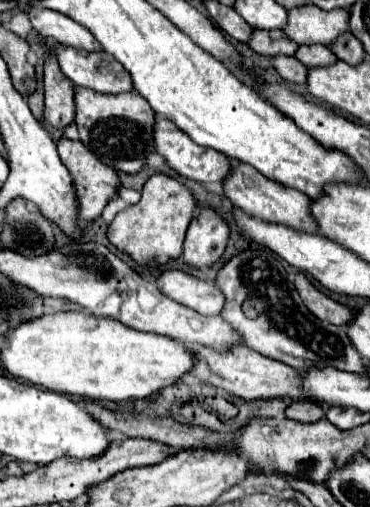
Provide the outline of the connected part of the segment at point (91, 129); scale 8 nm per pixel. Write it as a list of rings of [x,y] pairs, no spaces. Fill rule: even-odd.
[[[74,88],[76,100],[76,124],[82,144],[96,154],[106,166],[138,174],[146,164],[148,154],[154,152],[154,110],[138,92],[124,94],[100,94],[90,88]]]

